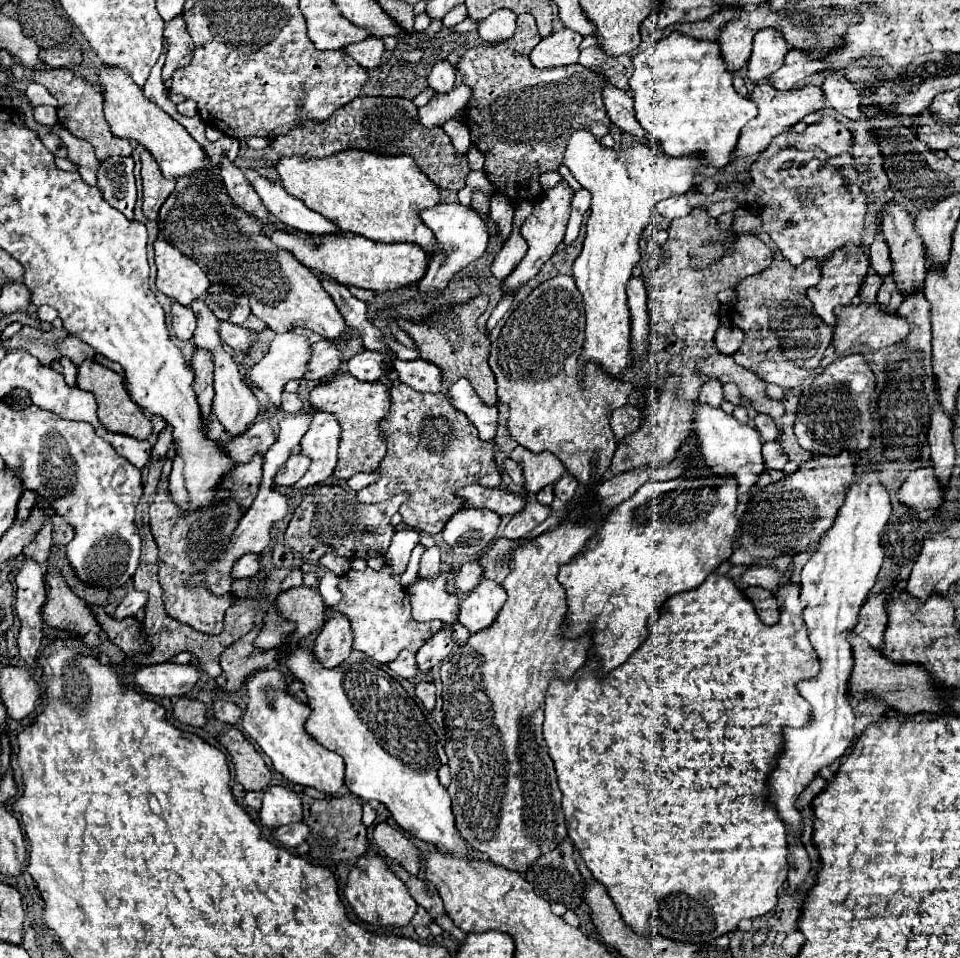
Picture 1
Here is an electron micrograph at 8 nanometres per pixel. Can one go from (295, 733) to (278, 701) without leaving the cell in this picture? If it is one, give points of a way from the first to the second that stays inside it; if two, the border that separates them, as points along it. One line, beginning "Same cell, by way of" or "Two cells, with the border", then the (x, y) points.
Same cell, by way of (284, 717)

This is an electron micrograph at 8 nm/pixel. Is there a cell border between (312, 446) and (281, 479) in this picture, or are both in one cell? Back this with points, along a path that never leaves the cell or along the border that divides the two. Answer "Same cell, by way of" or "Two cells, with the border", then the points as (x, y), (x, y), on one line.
Two cells, with the border (293, 486), (306, 474), (308, 467), (310, 467), (311, 465), (310, 457), (304, 455), (301, 452)

